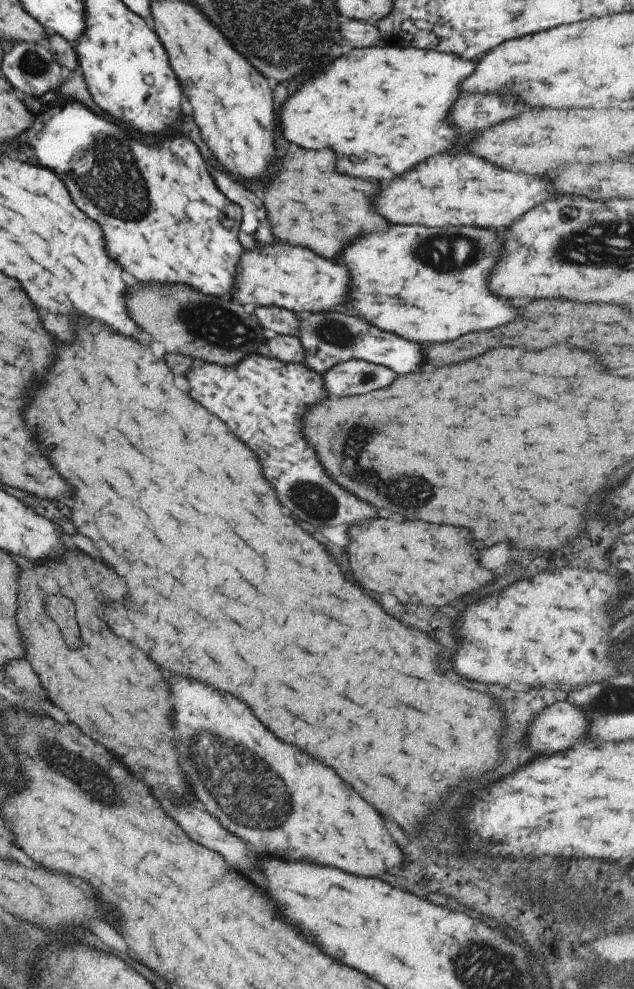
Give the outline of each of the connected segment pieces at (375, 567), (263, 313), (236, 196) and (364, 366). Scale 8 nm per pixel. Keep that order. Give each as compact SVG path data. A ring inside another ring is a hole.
M375 518L367 520L367 524L355 524L347 528L347 536L349 544L345 552L353 580L367 592L377 594L391 592L401 604L403 602L419 604L419 600L425 606L447 604L447 600L455 600L463 596L463 592L469 594L493 578L491 572L475 564L475 550L469 542L469 532L463 528L437 526L423 520L397 522L391 518L389 520ZM463 534L465 534L465 590L463 590Z
M256 307L252 312L265 334L298 335L298 318L294 312L279 307Z
M209 168L211 176L217 184L217 188L227 196L227 200L233 200L241 208L241 226L239 226L239 242L243 249L255 248L269 244L273 240L273 234L269 230L267 218L265 218L265 208L259 202L259 198L249 192L241 182L229 178L225 172Z
M349 359L334 364L321 376L325 392L331 392L335 396L347 396L389 386L393 382L393 374L395 373L386 366Z

